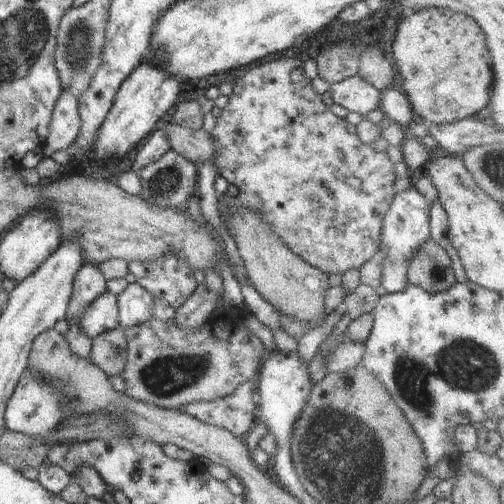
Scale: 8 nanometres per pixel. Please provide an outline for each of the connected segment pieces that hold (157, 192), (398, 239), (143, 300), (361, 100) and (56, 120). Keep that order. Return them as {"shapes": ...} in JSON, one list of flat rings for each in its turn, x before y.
{"shapes":[[[168,151,160,160,135,172,140,177,140,198,153,202,162,208,174,208,180,212,188,211,189,200,198,193,198,167,177,152]],[[409,187,394,195,388,214,384,216,382,231,380,232,380,248,382,259,380,282,388,293,402,292,408,285,406,270,414,254,426,244,430,238,430,204,428,200,414,187]],[[137,282,129,285,117,295,119,328,132,328,150,320,153,315,154,298]],[[358,75,331,84,329,92,334,103,363,116,379,108,381,101,381,92]],[[62,90,56,102,49,130,46,133,43,156,50,157,56,150,67,149,80,134,78,99,70,94,70,90]]]}

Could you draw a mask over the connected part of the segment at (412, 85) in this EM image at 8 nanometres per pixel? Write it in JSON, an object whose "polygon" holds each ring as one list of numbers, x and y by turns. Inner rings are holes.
{"polygon":[[424,8,412,11,410,18,398,24,398,34,392,46,398,71,399,85,407,96,418,120,434,124,450,124,464,118,475,117,482,108,489,105,494,75,492,59,484,32,470,16,450,9]]}

